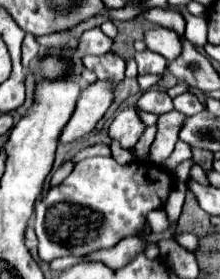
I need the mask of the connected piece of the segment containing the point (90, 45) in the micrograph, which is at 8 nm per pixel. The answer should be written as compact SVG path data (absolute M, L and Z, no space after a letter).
M99 27L89 29L79 39L79 51L83 55L105 55L111 51L113 39L107 37Z

